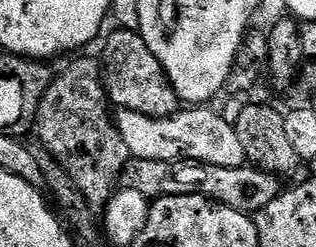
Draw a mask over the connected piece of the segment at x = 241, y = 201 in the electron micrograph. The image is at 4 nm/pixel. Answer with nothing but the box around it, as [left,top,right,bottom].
[133,159,281,215]

